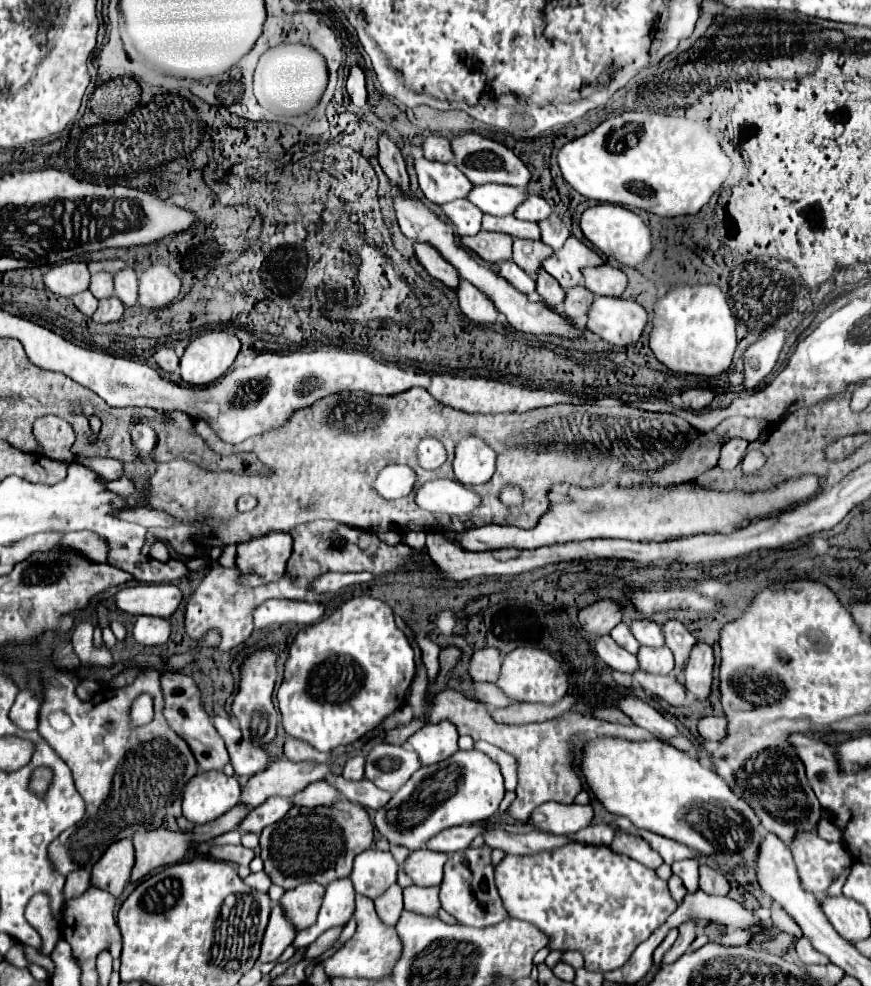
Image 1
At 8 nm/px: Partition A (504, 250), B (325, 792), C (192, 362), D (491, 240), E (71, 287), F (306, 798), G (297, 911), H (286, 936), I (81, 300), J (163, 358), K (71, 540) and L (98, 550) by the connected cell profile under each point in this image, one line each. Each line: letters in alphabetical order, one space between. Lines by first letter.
A D
B F
C
E
G
H
I
J
K L

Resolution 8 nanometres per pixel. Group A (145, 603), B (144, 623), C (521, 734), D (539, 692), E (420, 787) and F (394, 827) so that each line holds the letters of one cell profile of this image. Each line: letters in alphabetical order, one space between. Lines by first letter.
A
B
C
D
E F

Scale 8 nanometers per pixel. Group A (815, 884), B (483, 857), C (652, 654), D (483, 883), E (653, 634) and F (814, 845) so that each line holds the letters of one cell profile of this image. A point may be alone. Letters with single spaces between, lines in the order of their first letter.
A F
B D
C
E

